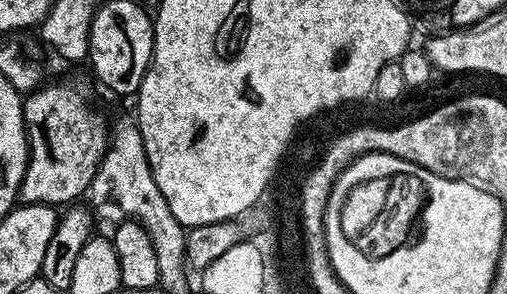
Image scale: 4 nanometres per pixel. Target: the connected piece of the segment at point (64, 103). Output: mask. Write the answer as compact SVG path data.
M70 85L41 86L23 100L22 119L26 122L28 162L18 190L23 204L59 205L82 199L106 153L108 127L80 101L79 91Z

